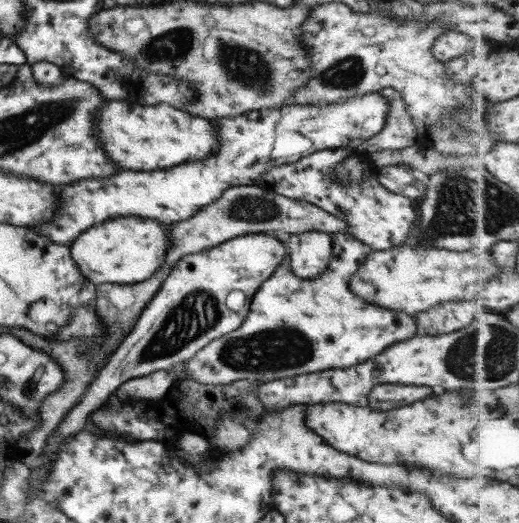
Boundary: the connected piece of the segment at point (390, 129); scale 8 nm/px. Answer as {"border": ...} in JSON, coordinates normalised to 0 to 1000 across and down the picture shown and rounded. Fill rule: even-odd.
{"border":[[[742,164],[728,178],[748,195],[746,226],[734,249],[686,279],[684,289],[715,294],[730,287],[769,287],[771,283],[800,281],[803,252],[792,237],[792,226],[782,199],[753,164]]]}

